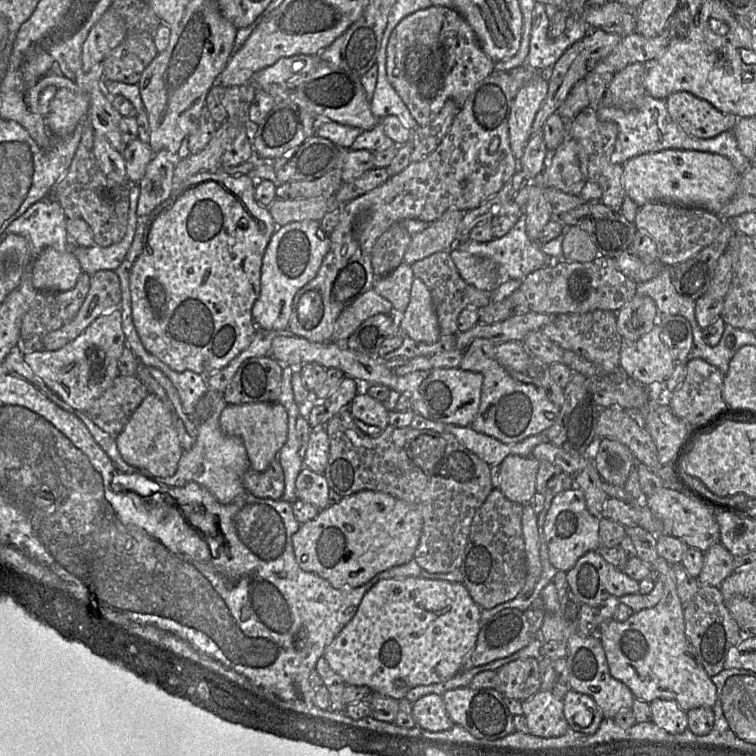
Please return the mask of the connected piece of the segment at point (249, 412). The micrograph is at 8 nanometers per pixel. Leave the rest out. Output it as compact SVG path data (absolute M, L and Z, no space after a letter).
M279 402L227 404L220 413L219 423L225 435L242 440L250 467L258 472L265 471L275 459L278 459L278 453L288 437L288 413Z

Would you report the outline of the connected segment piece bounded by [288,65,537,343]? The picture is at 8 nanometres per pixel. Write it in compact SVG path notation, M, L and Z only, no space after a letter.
M524 65L510 72L493 72L467 100L460 105L453 122L439 146L424 160L411 162L403 171L389 177L381 186L341 206L340 221L329 235L330 249L324 257L317 275L303 286L293 300L293 312L288 332L315 343L333 340L335 323L340 314L363 293L373 289L375 274L372 268L372 250L379 237L394 223L417 219L431 223L449 209L463 212L479 207L494 196L518 171L509 140L508 118L512 102L518 91L537 74Z

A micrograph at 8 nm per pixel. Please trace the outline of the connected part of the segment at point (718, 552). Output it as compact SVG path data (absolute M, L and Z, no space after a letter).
M716 543L704 551L704 562L698 581L701 585L719 587L733 572L734 556L721 544Z

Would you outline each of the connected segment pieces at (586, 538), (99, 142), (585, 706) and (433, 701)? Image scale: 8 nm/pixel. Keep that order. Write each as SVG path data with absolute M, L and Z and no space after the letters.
M580 488L555 495L544 521L544 535L552 565L558 571L568 572L587 552L598 551L599 525L600 519L587 509L585 495Z
M95 136L93 151L103 174L118 185L127 186L125 160L121 152L115 150L102 136Z
M572 689L563 698L563 712L569 727L585 734L595 733L604 719L592 697Z
M427 694L415 701L412 715L416 727L429 731L448 730L454 725L447 713L443 697L438 694Z

